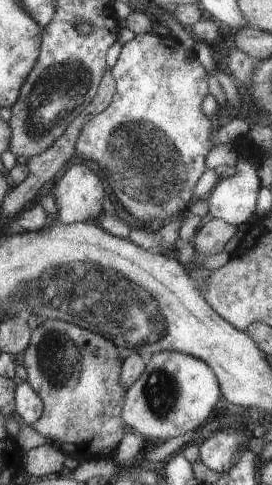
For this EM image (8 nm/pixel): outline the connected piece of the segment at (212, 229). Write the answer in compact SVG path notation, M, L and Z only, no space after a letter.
M208 217L200 225L191 244L199 255L215 255L225 249L225 244L237 233L238 227L219 218Z

